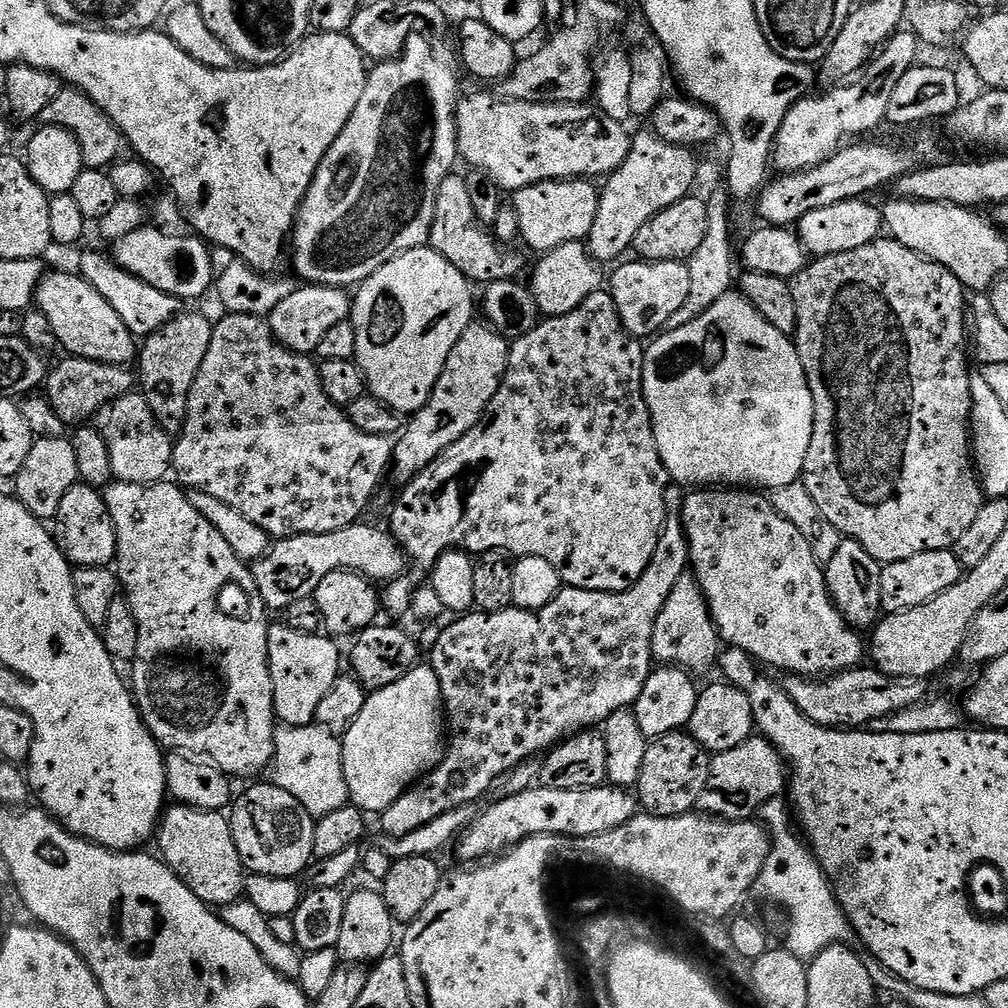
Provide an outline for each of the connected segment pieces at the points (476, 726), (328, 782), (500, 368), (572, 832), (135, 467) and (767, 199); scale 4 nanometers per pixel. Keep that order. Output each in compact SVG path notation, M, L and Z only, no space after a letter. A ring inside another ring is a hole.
M672 482L664 491L664 525L658 538L658 546L654 546L654 558L650 558L650 566L642 570L642 578L634 582L624 592L595 592L594 590L582 590L581 588L561 587L560 592L546 606L542 606L537 612L522 610L515 606L501 612L481 612L473 610L461 615L453 624L448 624L440 632L440 637L432 644L432 660L430 666L434 674L438 674L438 686L442 690L444 699L444 714L446 717L446 747L444 756L438 762L434 770L430 770L425 776L421 776L408 791L403 792L398 802L390 802L384 811L379 813L380 828L388 838L406 838L406 834L426 826L426 822L434 822L434 818L442 818L442 814L450 814L450 810L467 808L475 805L475 800L480 800L492 787L499 785L509 772L513 772L520 764L527 764L533 758L547 753L549 749L560 743L561 740L581 731L592 730L603 725L610 714L614 714L623 708L632 708L635 705L638 694L642 694L642 686L646 686L646 678L654 670L652 658L652 639L654 638L654 622L658 614L662 614L662 606L666 606L666 598L670 598L670 590L674 590L674 582L686 575L690 568L688 558L688 539L684 523L679 514L684 505L685 489L681 485Z
M309 726L306 728L281 727L276 733L276 753L270 765L271 783L277 784L286 794L294 794L298 802L314 818L329 816L349 803L346 774L344 773L344 745L325 728Z
M473 322L470 326L466 326L466 330L462 330L462 338L458 338L458 342L454 342L454 350L450 350L450 358L446 358L446 366L442 366L442 374L438 378L430 398L425 402L423 408L411 413L409 420L412 421L409 424L407 421L403 425L402 431L399 433L400 441L398 439L395 441L390 468L393 473L396 471L400 482L414 479L427 464L433 464L450 445L458 442L458 438L462 438L462 434L466 434L481 420L508 369L509 347L509 341L505 340L487 322Z
M533 786L503 797L484 813L477 815L472 823L459 833L454 853L460 862L484 862L495 858L531 836L597 836L606 830L614 830L637 815L638 801L631 791L611 786L599 788L575 788L554 790Z
M129 394L102 406L94 426L106 438L113 477L122 484L158 484L172 472L173 437L154 418L142 394Z
M920 140L913 148L899 148L896 144L864 144L868 142L852 142L840 149L826 162L819 164L817 168L807 168L801 172L786 172L777 175L777 180L769 179L759 189L760 197L756 200L756 212L761 216L765 225L774 228L786 228L799 225L810 210L822 210L826 206L838 206L838 202L847 200L859 200L867 197L867 192L876 192L883 184L893 185L895 180L902 178L902 174L912 172L921 166L937 163L941 159L940 148L932 140Z

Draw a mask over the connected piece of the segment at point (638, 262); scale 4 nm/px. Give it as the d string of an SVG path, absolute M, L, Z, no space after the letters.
M632 258L624 263L621 263L621 268L613 274L610 285L618 318L630 335L637 338L655 337L667 329L672 315L682 307L682 302L686 302L686 297L690 295L688 265L683 260L650 262L639 258Z

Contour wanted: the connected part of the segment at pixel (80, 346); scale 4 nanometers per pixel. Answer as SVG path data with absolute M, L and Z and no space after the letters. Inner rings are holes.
M49 271L40 281L40 289L36 291L35 307L50 321L59 347L65 348L68 356L81 356L103 364L131 365L138 356L138 340L132 331L118 318L118 313L90 282L72 272Z

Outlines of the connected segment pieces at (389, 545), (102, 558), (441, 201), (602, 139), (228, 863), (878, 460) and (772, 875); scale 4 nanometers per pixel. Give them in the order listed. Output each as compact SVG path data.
M357 522L330 534L302 534L277 539L250 571L268 610L285 610L298 599L315 597L318 585L335 572L356 572L369 582L391 582L405 575L406 557L391 531Z
M77 483L66 490L54 521L56 545L76 568L106 568L116 559L116 531L103 495L89 484Z
M453 174L447 176L438 190L437 208L434 210L433 226L430 230L428 244L454 270L458 270L473 285L487 286L503 280L516 280L524 268L524 260L512 252L503 252L501 241L474 214L474 202L470 202L470 194L466 190L464 176Z
M472 92L463 97L460 103L456 105L456 141L460 147L458 156L461 161L464 160L472 170L486 172L490 178L494 178L494 182L498 182L498 186L504 189L505 193L511 194L522 190L526 186L534 186L543 180L570 180L573 178L607 178L612 173L617 172L622 166L622 162L626 162L626 158L632 149L632 136L627 132L626 124L622 121L615 121L610 118L599 107L592 106L588 108L587 103L582 104L532 104L531 102L522 102L521 100L509 100L507 98L499 98L495 100L488 92Z
M173 803L165 807L154 840L160 843L159 859L174 870L204 904L223 906L244 896L246 869L240 860L238 846L234 846L229 817L223 811L207 812Z
M891 238L858 246L858 250L813 259L797 276L792 277L790 283L794 310L798 310L794 333L796 353L814 398L814 430L810 450L806 450L802 482L806 490L810 490L810 498L814 498L818 510L822 510L822 518L838 529L841 537L858 542L858 546L862 546L862 550L866 550L866 554L882 566L902 562L902 558L914 558L914 554L926 554L926 550L951 550L958 538L962 538L963 532L974 523L974 517L978 510L982 510L986 499L980 477L976 475L970 443L970 378L973 373L968 369L970 348L966 343L966 328L964 332L966 290L958 278L946 270L946 266L938 266L938 262L927 260L922 254L914 254L914 250L906 250L902 242Z
M779 799L767 800L758 813L765 832L770 834L768 857L760 871L758 892L760 888L761 894L766 899L781 904L788 911L788 933L785 934L784 940L782 940L783 947L787 948L790 954L794 954L800 960L811 962L819 952L826 950L832 944L855 945L857 943L856 932L849 926L844 911L840 909L840 903L836 900L832 885L828 883L823 870L820 869L820 863L816 861L811 848L802 839L793 817L790 815L789 805L780 803Z

